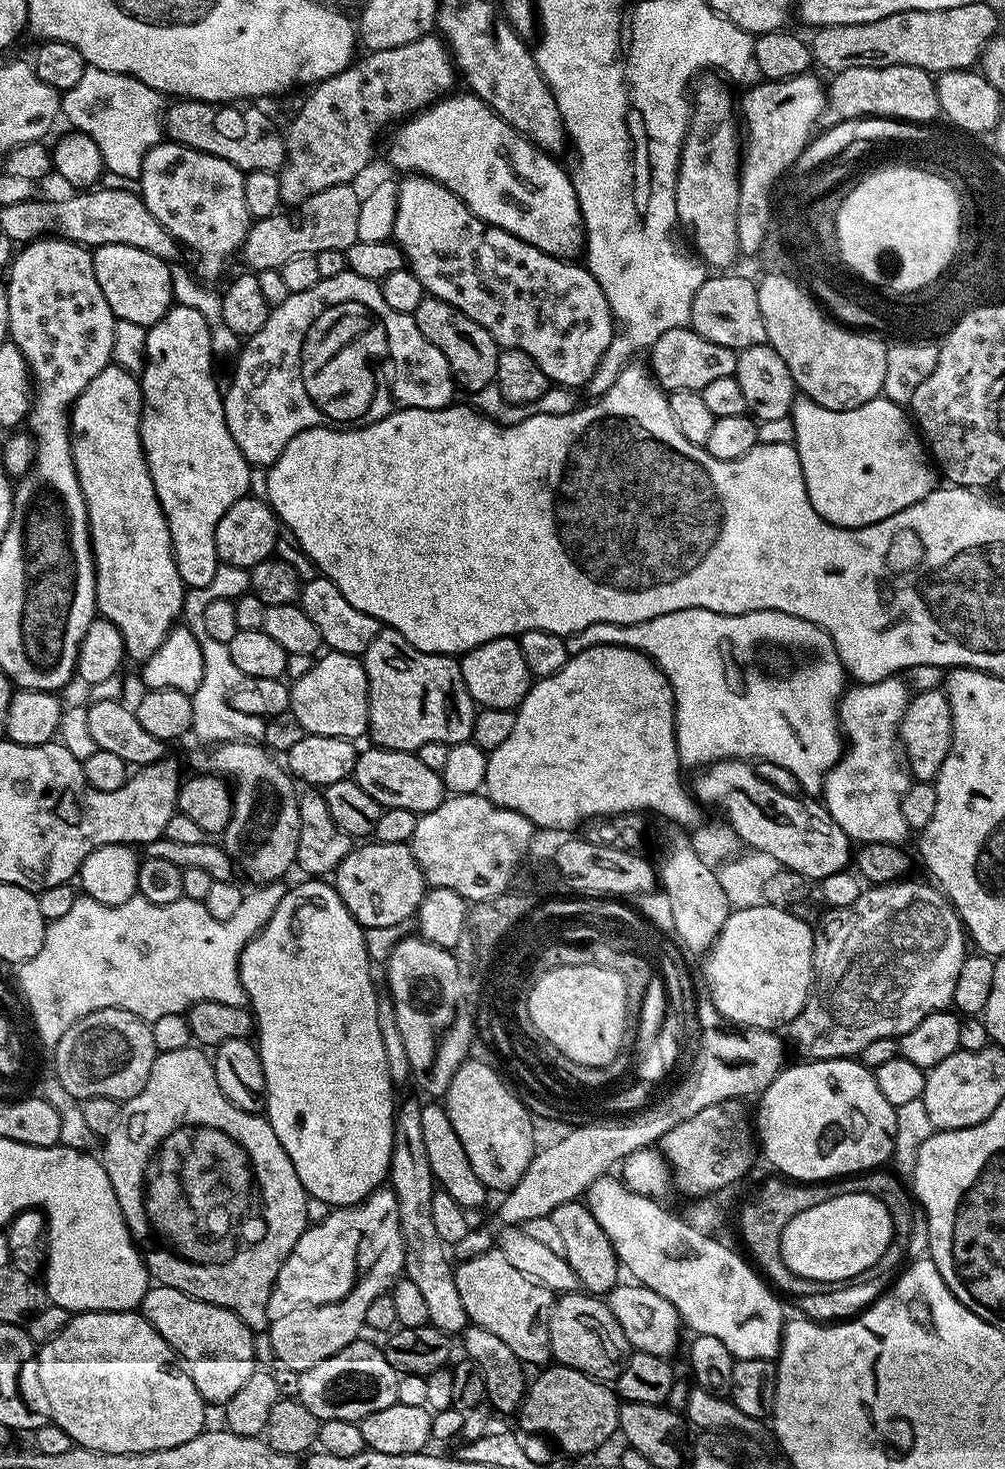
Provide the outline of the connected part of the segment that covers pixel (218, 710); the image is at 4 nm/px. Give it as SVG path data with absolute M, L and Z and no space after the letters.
M217 563L214 578L210 578L210 582L206 582L206 586L188 588L184 594L182 620L185 625L195 629L196 640L200 644L200 657L202 658L202 682L194 685L190 692L192 698L191 735L197 736L204 743L201 745L204 746L215 746L235 740L260 742L263 741L266 734L265 717L243 713L235 703L232 705L232 691L242 683L240 671L238 666L234 666L234 662L230 658L228 645L210 638L210 634L206 634L206 630L202 628L202 614L206 614L206 606L210 606L210 602L232 600L237 596L245 595L249 589L249 569Z

